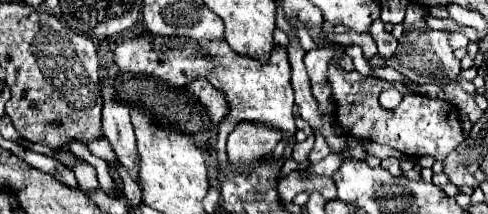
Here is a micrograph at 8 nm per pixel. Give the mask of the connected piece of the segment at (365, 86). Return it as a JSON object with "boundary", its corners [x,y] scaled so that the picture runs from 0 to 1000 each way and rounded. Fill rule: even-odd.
{"boundary":[[[674,299],[674,383],[682,411],[682,449],[691,458],[691,570],[699,579],[699,598],[707,598],[711,636],[793,673],[838,738],[883,729],[891,748],[908,748],[949,664],[941,514],[916,467],[883,467],[834,421],[834,402],[818,383],[793,383],[760,355],[744,364],[732,327],[703,336],[686,299]],[[801,402],[809,402],[826,439],[826,477],[809,514],[785,514],[773,477],[773,449],[781,421]]]}

